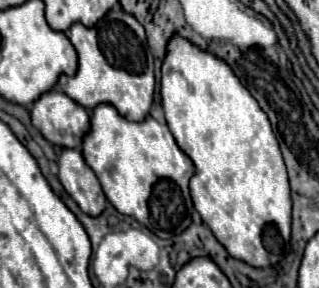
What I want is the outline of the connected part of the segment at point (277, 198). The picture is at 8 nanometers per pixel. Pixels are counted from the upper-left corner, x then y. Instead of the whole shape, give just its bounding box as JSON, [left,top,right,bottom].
[161,34,291,268]

